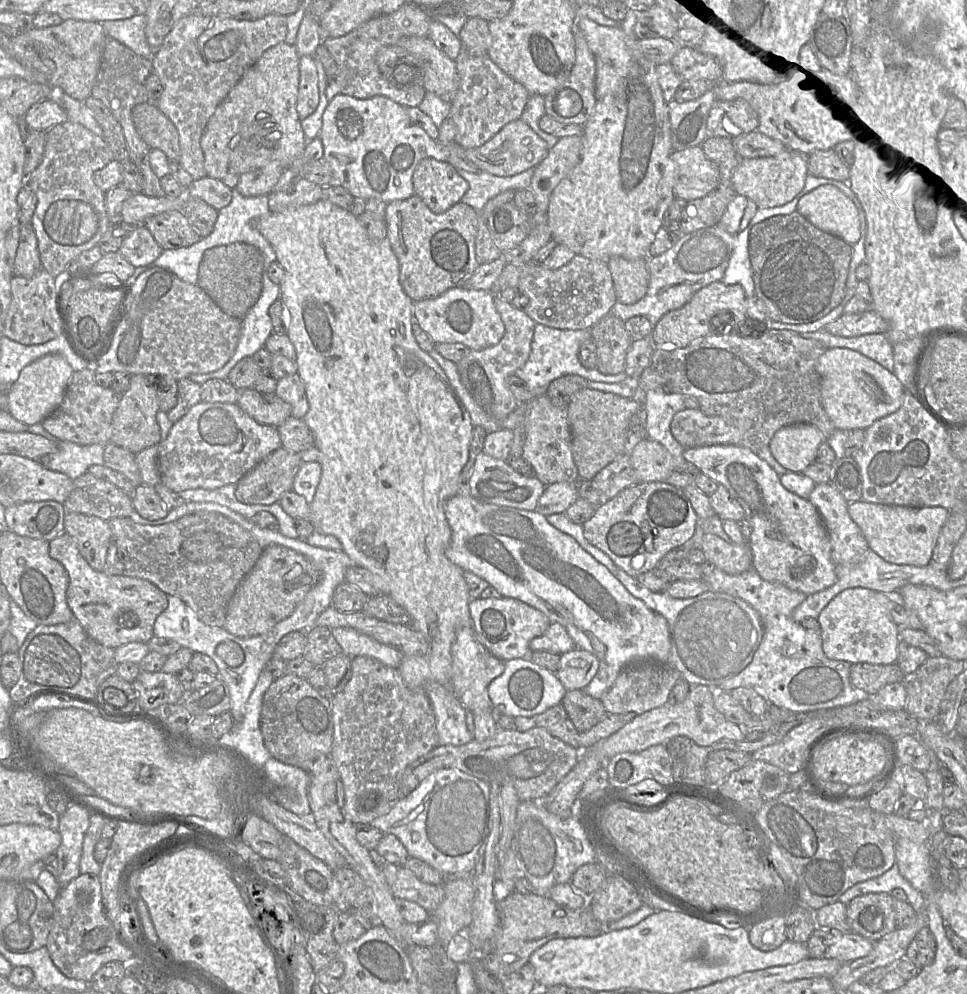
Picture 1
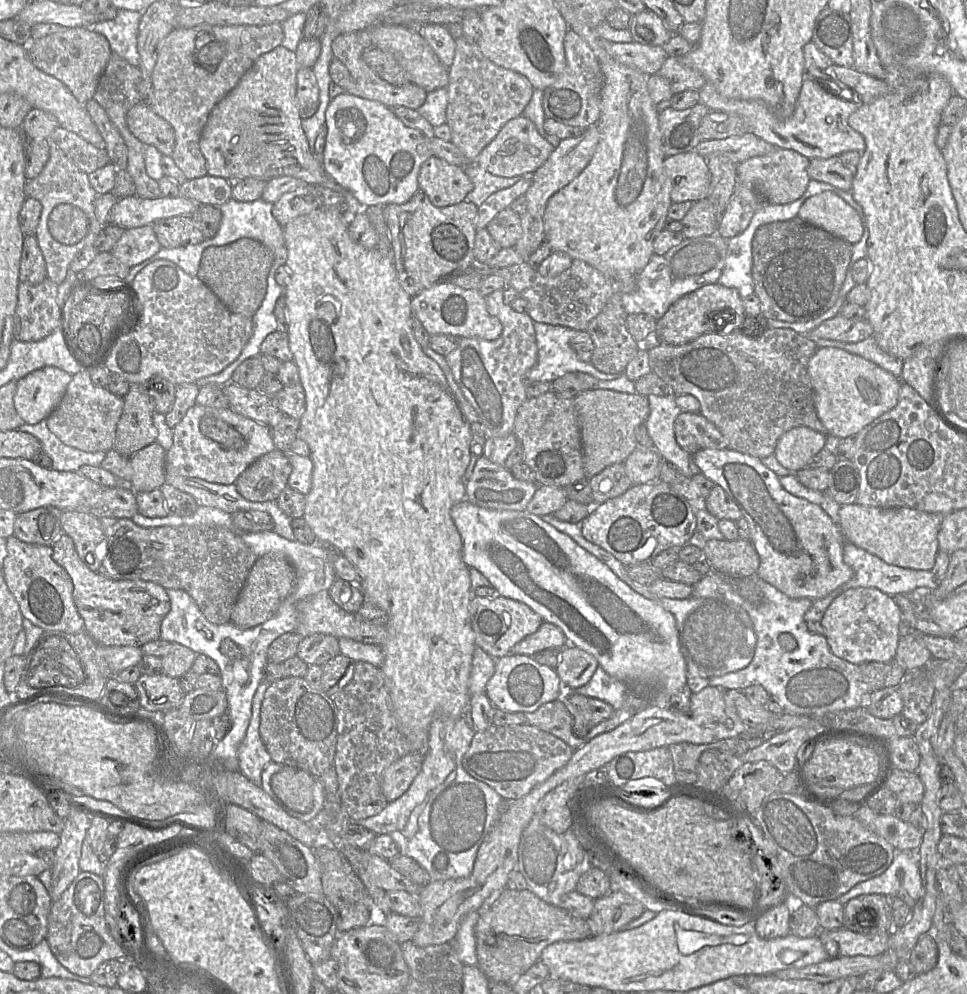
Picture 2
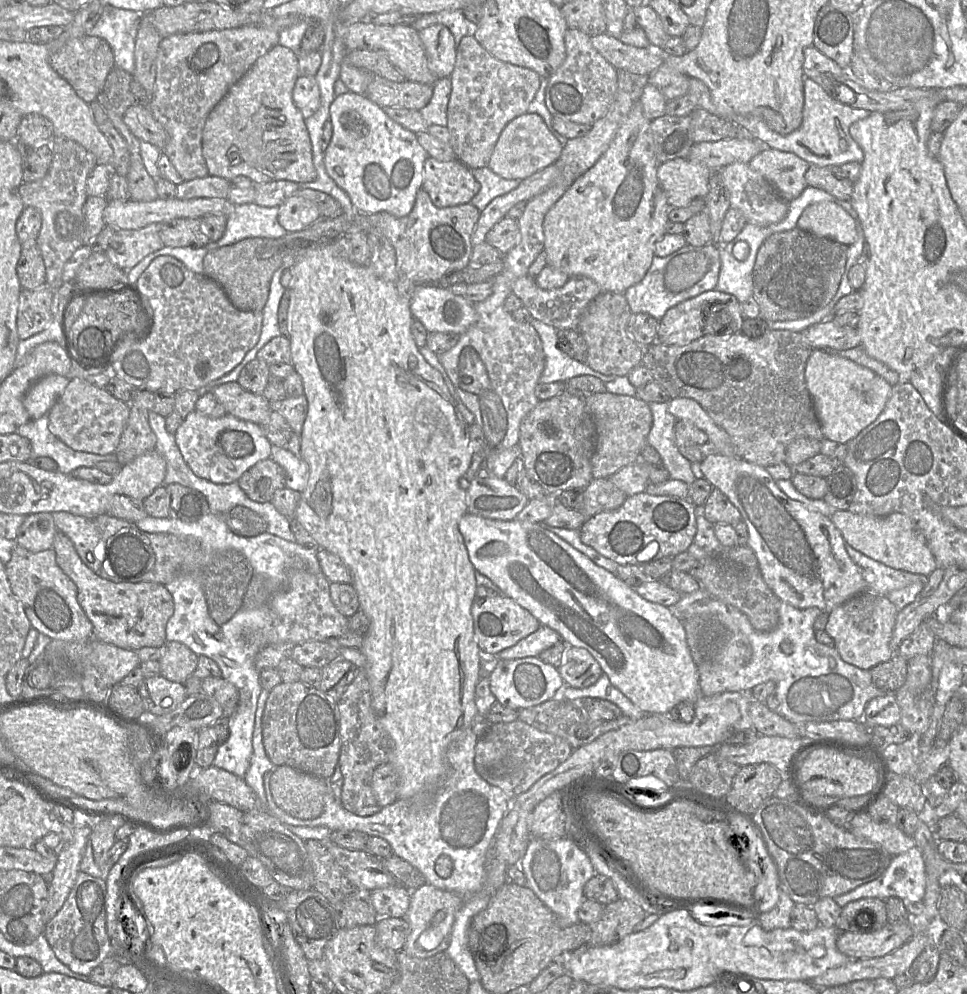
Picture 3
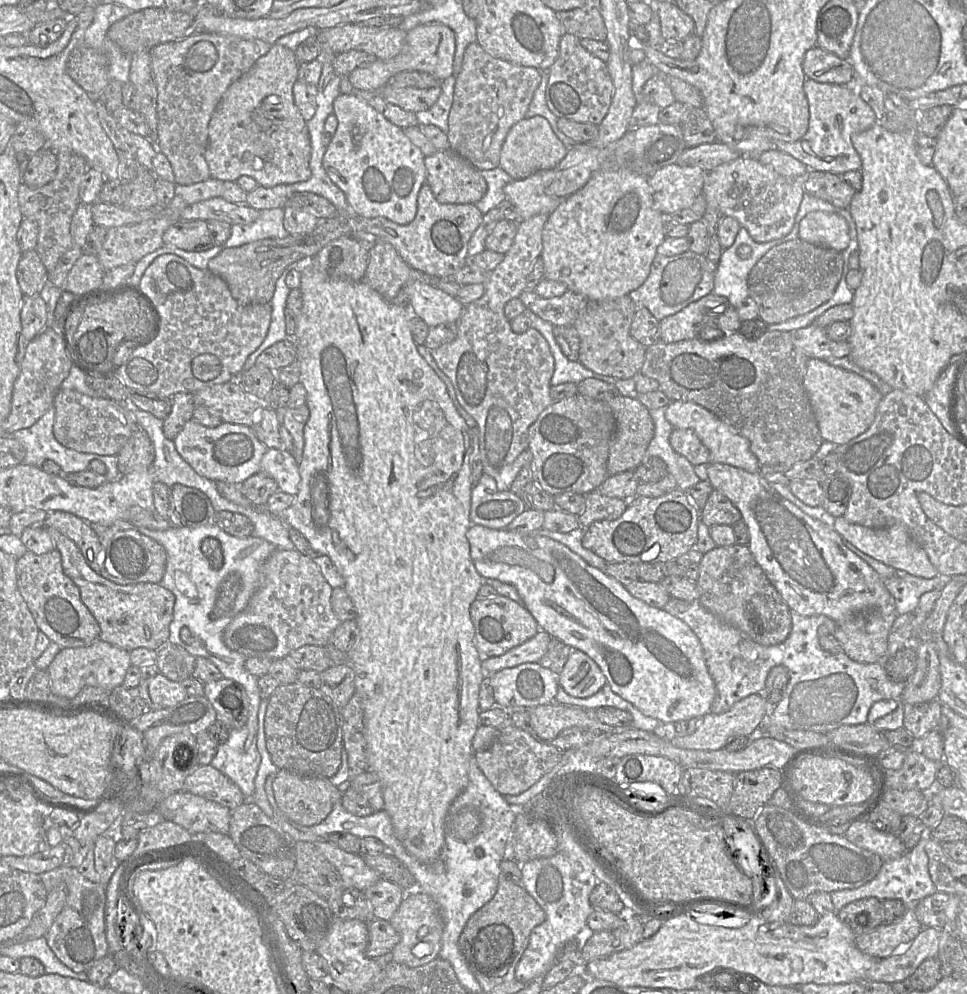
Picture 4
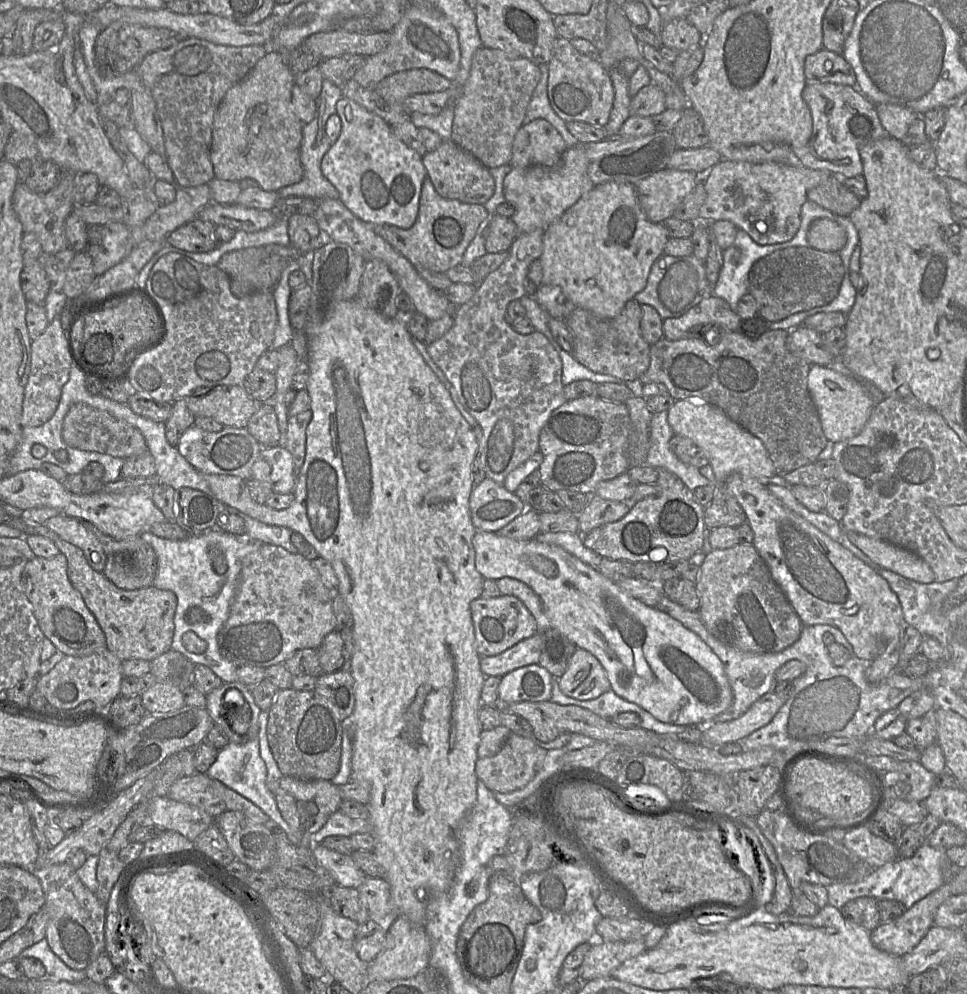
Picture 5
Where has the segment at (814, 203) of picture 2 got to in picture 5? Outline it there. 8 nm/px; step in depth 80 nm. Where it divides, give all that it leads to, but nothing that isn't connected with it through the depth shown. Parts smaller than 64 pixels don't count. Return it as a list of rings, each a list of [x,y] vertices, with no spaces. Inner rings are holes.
[[[814,220],[808,231],[809,246],[824,252],[839,252],[846,244],[844,228],[833,220]]]

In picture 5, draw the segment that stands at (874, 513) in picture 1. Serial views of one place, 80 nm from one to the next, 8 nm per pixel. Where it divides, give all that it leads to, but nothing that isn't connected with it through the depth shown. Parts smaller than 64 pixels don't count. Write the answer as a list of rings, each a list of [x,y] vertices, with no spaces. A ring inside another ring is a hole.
[[[843,531],[852,544],[881,568],[919,583],[935,581],[929,565],[913,552],[854,531]]]

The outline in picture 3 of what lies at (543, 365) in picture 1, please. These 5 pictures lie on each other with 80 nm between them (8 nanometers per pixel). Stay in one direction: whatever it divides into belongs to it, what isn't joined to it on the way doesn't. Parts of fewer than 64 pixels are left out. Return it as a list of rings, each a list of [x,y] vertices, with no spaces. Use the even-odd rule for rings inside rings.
[[[532,318],[530,324],[539,334],[546,357],[546,364],[540,377],[541,383],[566,382],[567,380],[581,375],[591,375],[599,378],[604,383],[615,381],[619,376],[604,375],[593,370],[586,362],[577,361],[558,345],[558,329]]]

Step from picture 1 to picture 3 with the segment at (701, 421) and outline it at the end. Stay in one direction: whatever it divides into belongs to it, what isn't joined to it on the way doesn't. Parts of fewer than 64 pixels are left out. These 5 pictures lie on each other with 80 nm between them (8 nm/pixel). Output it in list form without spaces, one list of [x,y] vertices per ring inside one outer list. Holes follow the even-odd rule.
[[[677,420],[674,434],[678,450],[691,463],[701,463],[709,455],[718,454],[707,434],[688,421]]]

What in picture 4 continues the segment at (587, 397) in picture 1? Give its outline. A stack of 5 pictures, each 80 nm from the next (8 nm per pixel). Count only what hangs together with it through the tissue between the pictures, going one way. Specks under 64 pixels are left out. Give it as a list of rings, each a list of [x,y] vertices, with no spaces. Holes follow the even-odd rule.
[[[622,395],[606,401],[616,418],[616,431],[610,442],[607,470],[610,476],[627,470],[634,470],[644,463],[647,448],[654,436],[654,423],[650,411],[638,400]]]

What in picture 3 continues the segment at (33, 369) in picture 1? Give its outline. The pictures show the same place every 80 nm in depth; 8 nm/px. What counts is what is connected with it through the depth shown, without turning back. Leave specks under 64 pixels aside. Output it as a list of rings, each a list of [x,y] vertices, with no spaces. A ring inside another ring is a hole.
[[[52,374],[33,384],[23,397],[23,406],[30,420],[37,420],[48,414],[69,382],[69,377]]]

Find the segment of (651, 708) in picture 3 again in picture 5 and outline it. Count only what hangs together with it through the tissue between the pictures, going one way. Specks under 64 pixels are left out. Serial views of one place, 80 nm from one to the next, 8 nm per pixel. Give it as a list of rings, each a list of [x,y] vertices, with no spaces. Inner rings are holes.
[[[478,531],[473,537],[473,546],[475,549],[475,566],[477,571],[484,579],[497,580],[504,577],[514,578],[528,585],[539,596],[542,601],[544,611],[550,621],[550,629],[555,629],[567,637],[577,647],[583,648],[593,654],[604,667],[607,677],[609,679],[611,689],[621,698],[635,703],[648,713],[650,713],[657,720],[675,725],[695,725],[703,721],[709,721],[716,715],[724,712],[732,703],[733,694],[725,674],[723,663],[712,649],[693,631],[686,628],[678,620],[672,618],[665,612],[658,610],[656,607],[648,606],[638,599],[629,595],[617,583],[610,580],[601,574],[596,568],[584,563],[574,555],[570,554],[560,546],[539,542],[536,538],[529,540],[515,540],[502,535],[497,532]],[[540,556],[554,563],[556,572],[553,576],[546,576],[539,572],[532,563],[531,558]]]

